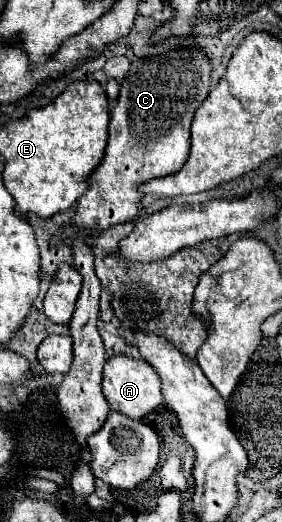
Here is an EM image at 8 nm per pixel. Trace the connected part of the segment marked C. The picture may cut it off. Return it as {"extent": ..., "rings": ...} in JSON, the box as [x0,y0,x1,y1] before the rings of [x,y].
{"extent":[72,38,210,232],"rings":[[[170,38],[162,46],[152,48],[148,56],[136,58],[120,86],[120,96],[112,108],[112,120],[108,126],[108,146],[102,162],[88,178],[88,190],[78,200],[76,216],[72,224],[84,232],[98,232],[114,224],[134,222],[142,214],[142,190],[140,186],[150,182],[152,178],[174,174],[184,166],[184,160],[190,152],[190,124],[210,92],[210,64],[208,58],[194,48],[196,38]]]}

